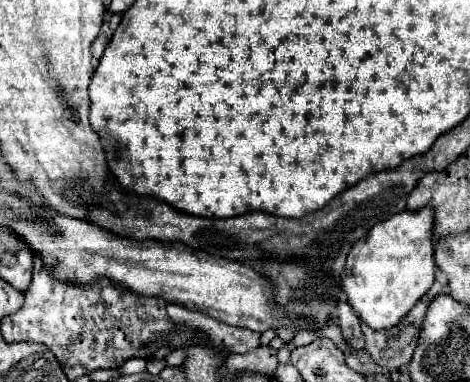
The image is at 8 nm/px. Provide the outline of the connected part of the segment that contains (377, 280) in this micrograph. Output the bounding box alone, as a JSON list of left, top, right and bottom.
[341,208,435,330]

